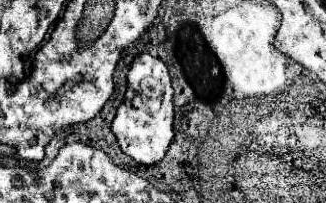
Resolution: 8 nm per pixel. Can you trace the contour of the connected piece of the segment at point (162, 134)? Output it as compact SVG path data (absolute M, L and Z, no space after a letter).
M148 52L138 54L128 70L126 88L128 90L124 94L124 100L116 110L116 118L112 120L112 134L116 136L122 152L128 154L132 160L146 166L156 164L164 158L174 138L174 132L172 132L174 90L172 90L166 64L160 58L150 56Z

